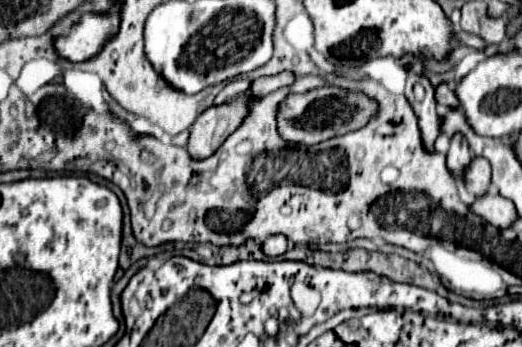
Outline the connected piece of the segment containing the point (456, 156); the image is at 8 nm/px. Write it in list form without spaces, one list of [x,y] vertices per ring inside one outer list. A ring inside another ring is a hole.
[[[455,133],[455,135],[451,137],[451,147],[449,147],[449,151],[447,151],[449,171],[453,171],[455,175],[461,175],[469,161],[471,161],[469,145],[467,145],[467,141],[465,141],[465,137],[463,137],[461,133]]]

